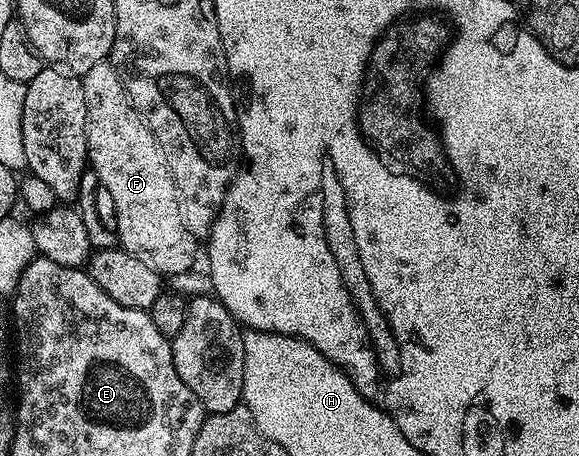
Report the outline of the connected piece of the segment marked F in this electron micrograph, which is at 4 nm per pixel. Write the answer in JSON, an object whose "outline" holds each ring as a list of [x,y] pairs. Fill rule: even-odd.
{"outline":[[[108,60],[95,64],[95,68],[80,75],[80,79],[83,100],[87,104],[85,135],[89,145],[88,165],[92,173],[96,174],[100,189],[104,193],[106,190],[110,200],[113,201],[113,214],[117,217],[115,229],[120,249],[135,256],[135,260],[143,260],[147,268],[156,270],[162,276],[187,273],[197,258],[199,242],[187,228],[187,224],[183,224],[175,184],[171,180],[171,172],[167,168],[164,156],[161,155],[161,149],[155,136],[145,125],[140,112],[133,107],[128,92],[123,88],[115,68]]]}

